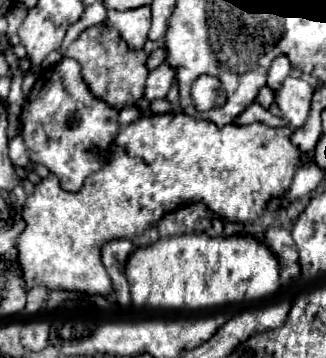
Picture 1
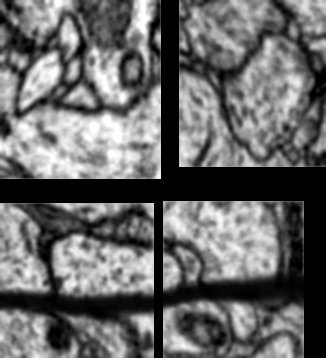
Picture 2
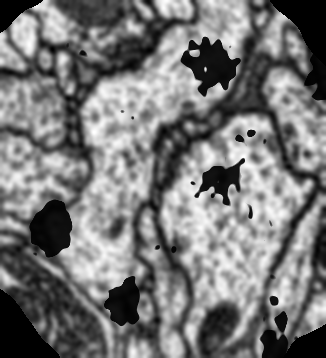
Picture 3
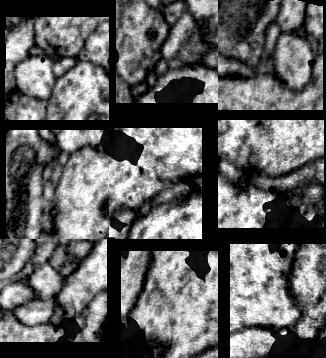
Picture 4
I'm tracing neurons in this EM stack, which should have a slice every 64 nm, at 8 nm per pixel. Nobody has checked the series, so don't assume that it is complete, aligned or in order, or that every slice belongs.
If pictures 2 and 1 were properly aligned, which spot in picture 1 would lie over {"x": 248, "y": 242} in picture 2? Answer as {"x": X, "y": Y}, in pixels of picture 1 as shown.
{"x": 55, "y": 229}

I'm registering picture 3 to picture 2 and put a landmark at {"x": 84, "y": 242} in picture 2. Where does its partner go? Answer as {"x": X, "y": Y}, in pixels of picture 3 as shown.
{"x": 230, "y": 137}

